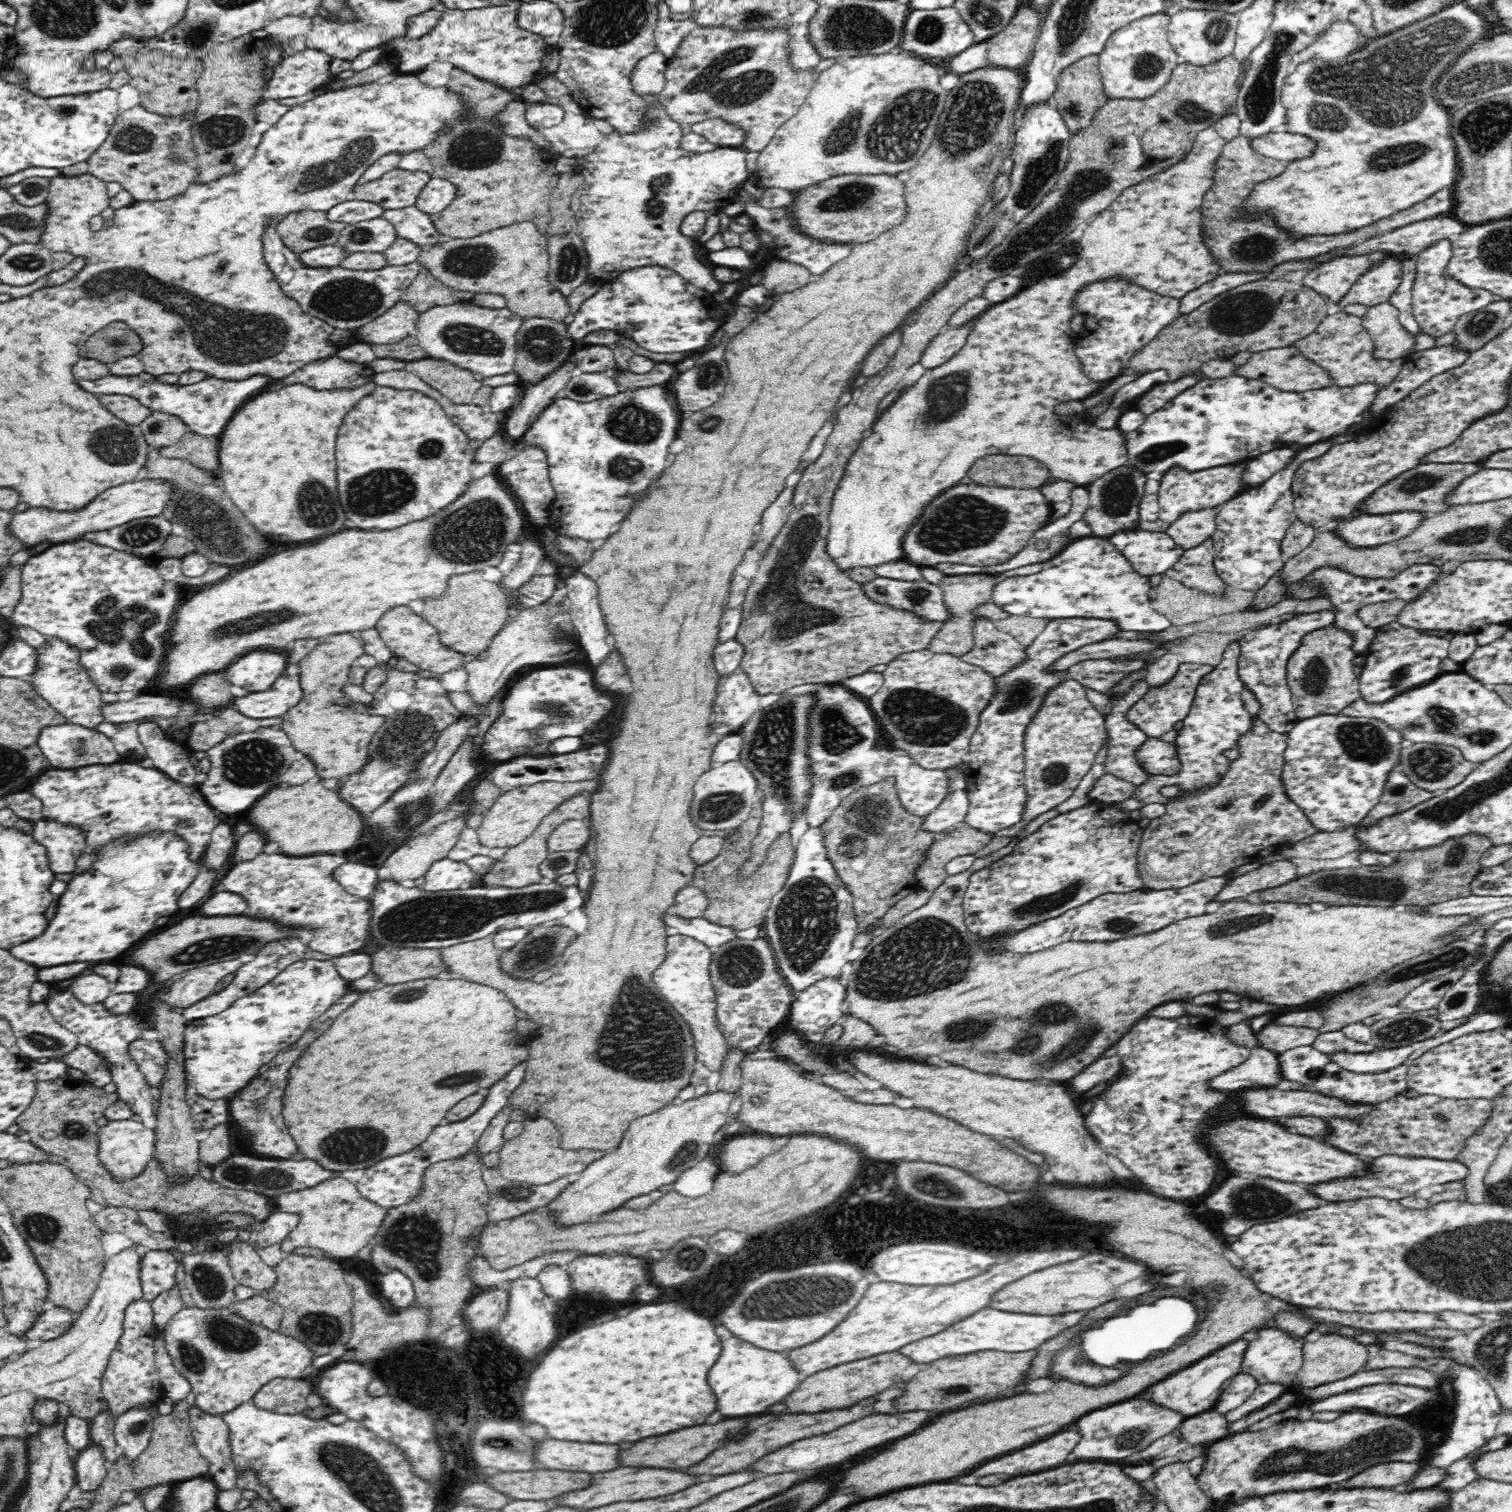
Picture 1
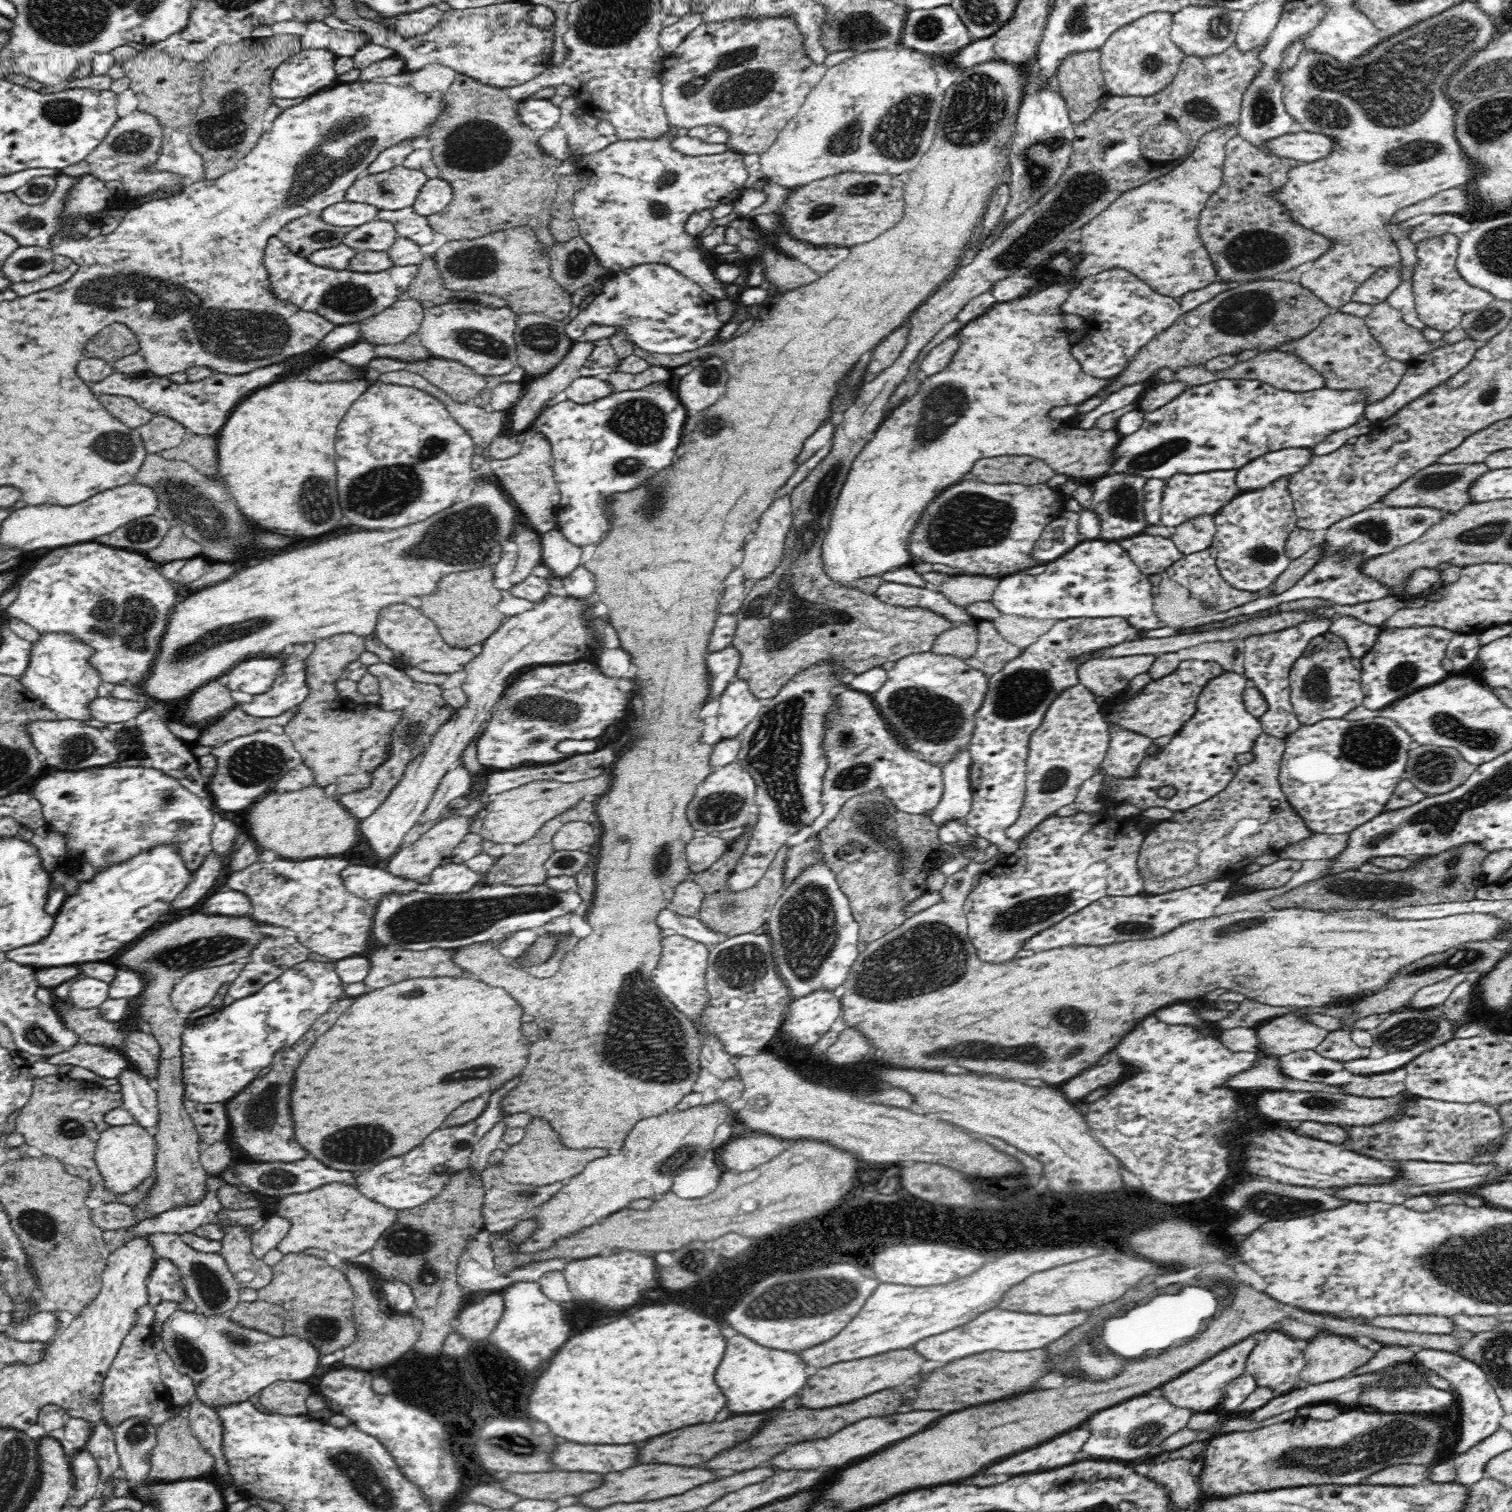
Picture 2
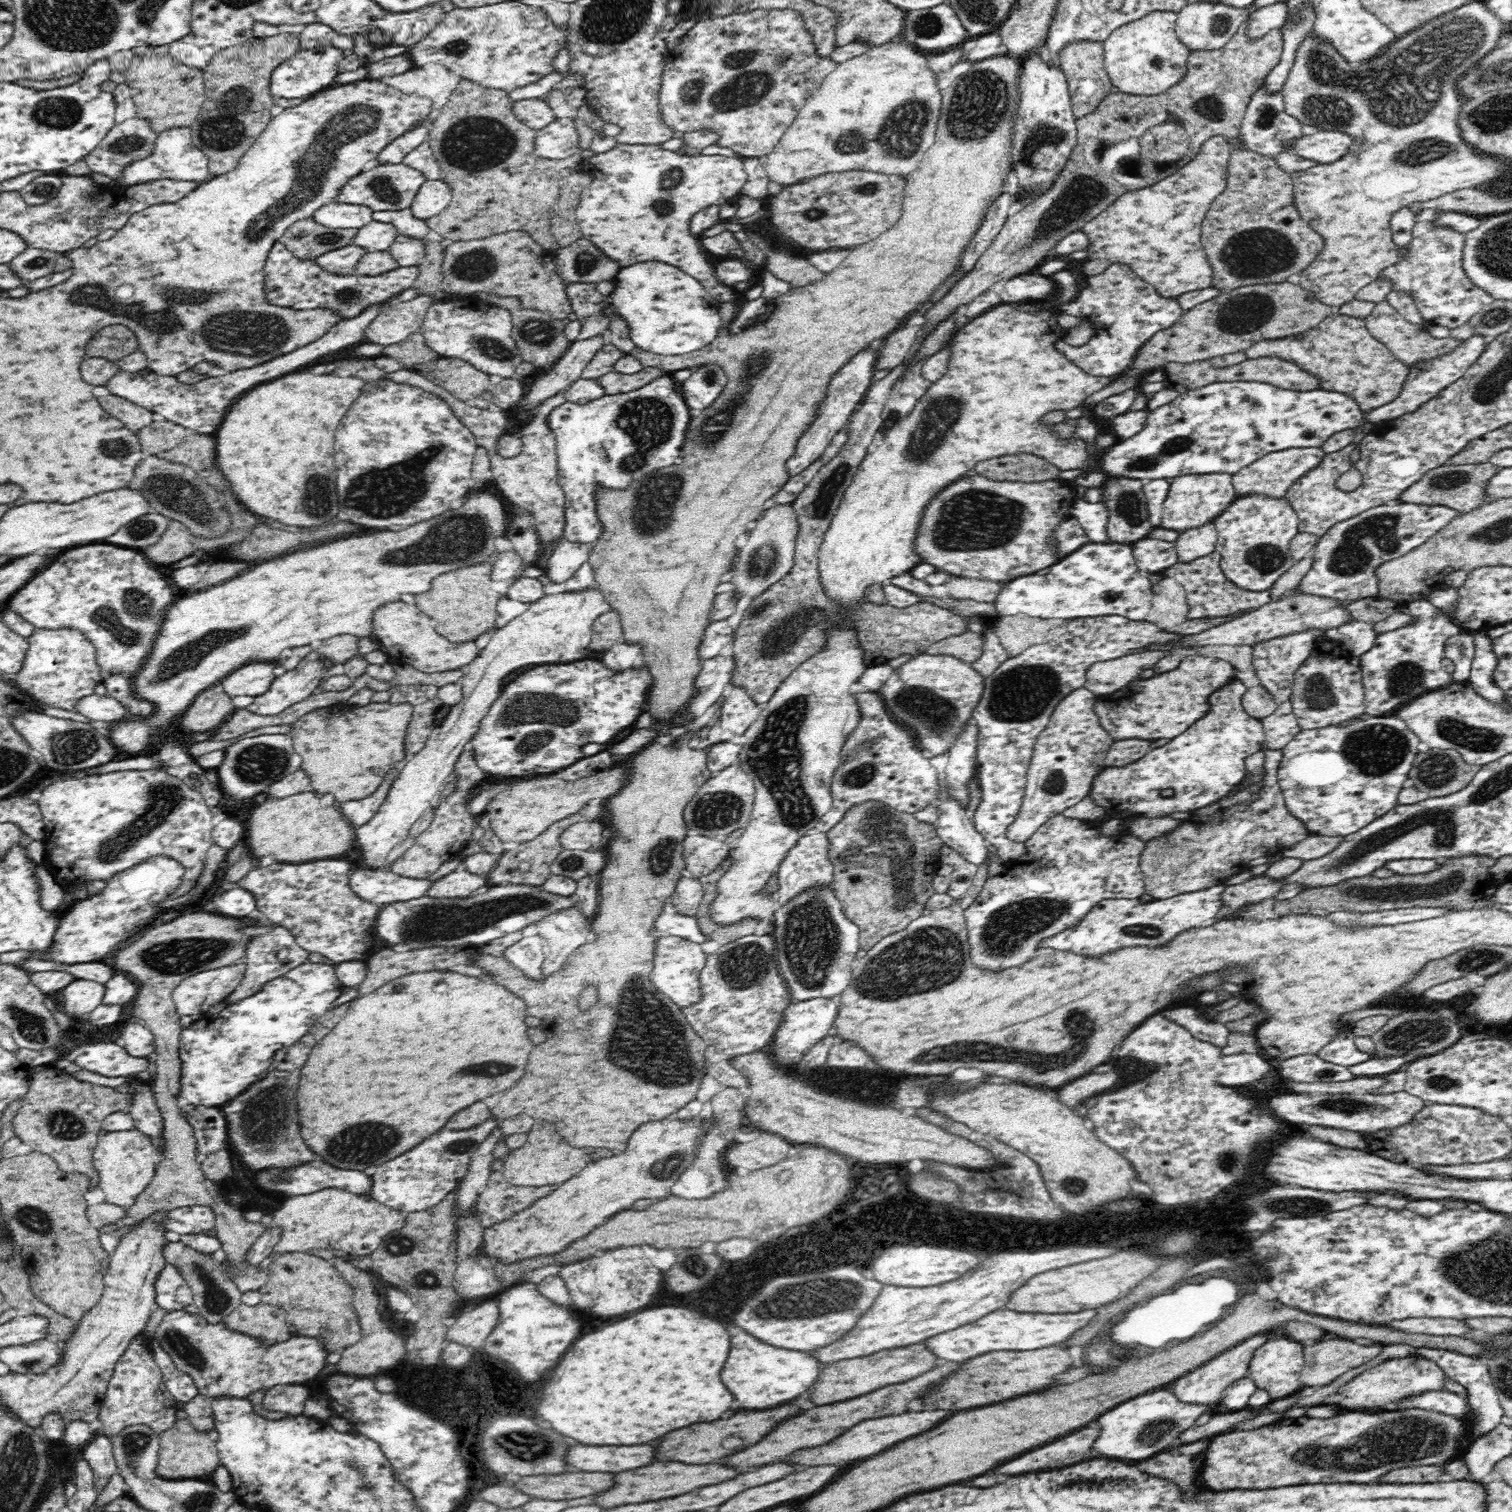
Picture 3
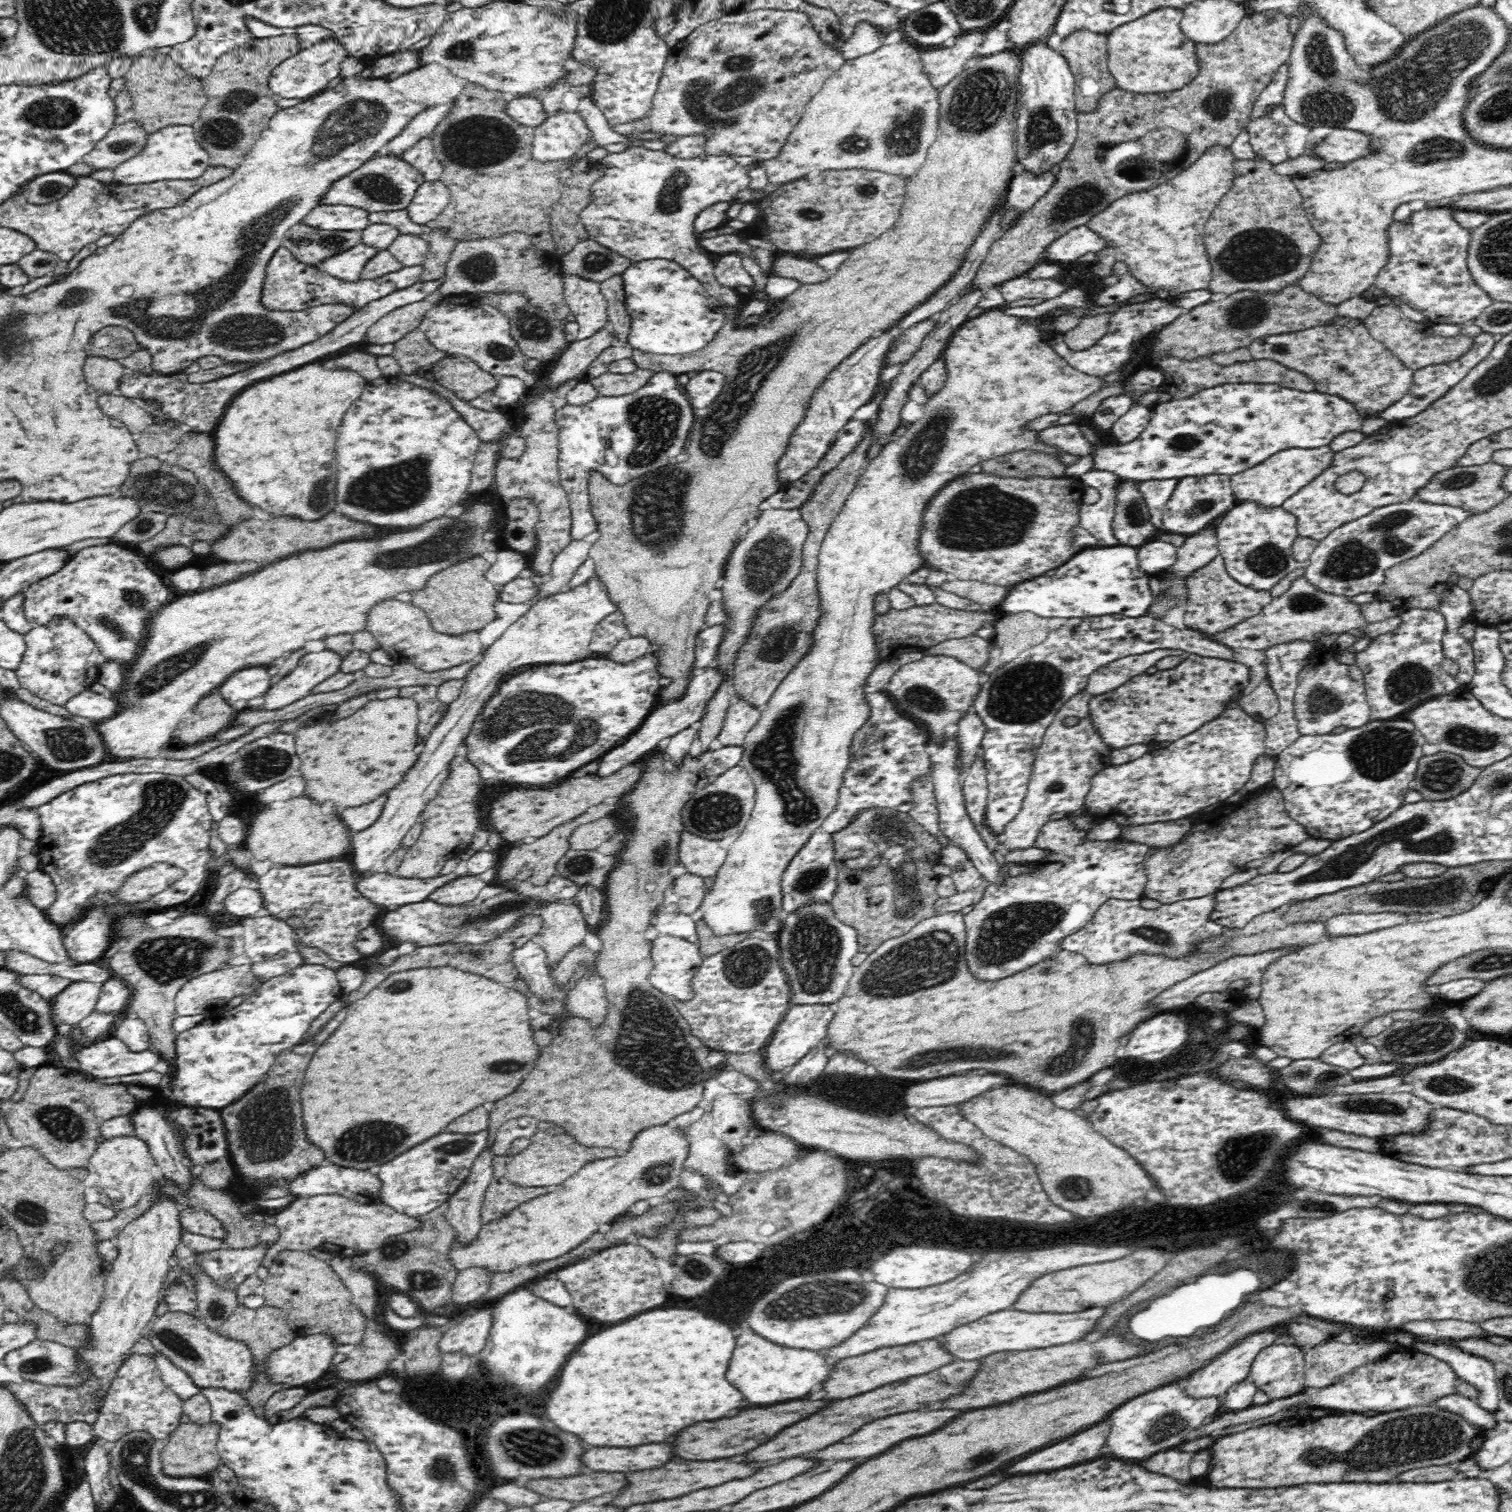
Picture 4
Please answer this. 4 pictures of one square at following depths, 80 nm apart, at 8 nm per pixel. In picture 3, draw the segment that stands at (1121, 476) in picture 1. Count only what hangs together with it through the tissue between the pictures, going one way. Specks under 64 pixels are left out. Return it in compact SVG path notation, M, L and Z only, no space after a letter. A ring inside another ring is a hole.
M1112 477L1104 485L1102 498L1106 501L1109 510L1108 539L1110 543L1120 543L1131 545L1138 540L1148 538L1154 526L1150 523L1149 512L1147 511L1147 499L1145 498L1143 487L1145 481L1132 478Z

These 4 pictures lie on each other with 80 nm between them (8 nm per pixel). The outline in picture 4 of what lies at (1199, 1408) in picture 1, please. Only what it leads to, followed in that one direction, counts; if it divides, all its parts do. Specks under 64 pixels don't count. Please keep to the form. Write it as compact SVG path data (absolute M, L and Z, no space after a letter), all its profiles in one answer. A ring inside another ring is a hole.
M1260 1332L1260 1334L1252 1334L1248 1338L1244 1338L1240 1344L1236 1344L1234 1348L1226 1350L1224 1354L1220 1354L1216 1360L1212 1360L1210 1364L1204 1365L1204 1368L1199 1368L1190 1374L1188 1378L1178 1381L1178 1384L1192 1398L1206 1398L1206 1396L1223 1397L1231 1386L1246 1380L1250 1374L1252 1363L1256 1355L1263 1351L1267 1346L1272 1346L1278 1342L1278 1334L1276 1332Z

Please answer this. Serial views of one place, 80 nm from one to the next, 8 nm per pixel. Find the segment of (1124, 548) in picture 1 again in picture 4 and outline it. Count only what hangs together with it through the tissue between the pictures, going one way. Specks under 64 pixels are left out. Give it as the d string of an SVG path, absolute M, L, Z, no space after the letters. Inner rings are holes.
M1160 539L1144 543L1137 550L1140 568L1147 574L1155 575L1167 571L1176 562L1178 549Z

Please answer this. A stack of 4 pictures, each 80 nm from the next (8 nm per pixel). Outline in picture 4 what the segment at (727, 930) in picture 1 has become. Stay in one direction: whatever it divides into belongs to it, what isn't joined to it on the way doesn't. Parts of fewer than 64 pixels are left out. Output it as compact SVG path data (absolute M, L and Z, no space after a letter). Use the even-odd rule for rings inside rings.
M668 904L657 911L652 924L662 935L674 935L694 944L698 941L696 923L689 915L684 915L676 904Z

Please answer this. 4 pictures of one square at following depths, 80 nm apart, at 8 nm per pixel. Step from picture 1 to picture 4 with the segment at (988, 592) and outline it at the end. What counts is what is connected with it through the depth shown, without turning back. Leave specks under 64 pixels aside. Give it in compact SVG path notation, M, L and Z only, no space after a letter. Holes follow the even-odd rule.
M958 580L942 584L941 589L952 592L961 598L966 598L976 604L982 604L987 609L999 609L1006 596L1010 594L1008 587L981 583L973 580ZM974 634L969 637L945 640L940 644L932 645L924 652L930 656L951 656L967 664L970 668L976 669L976 672L980 674L990 660L992 645L991 641Z

